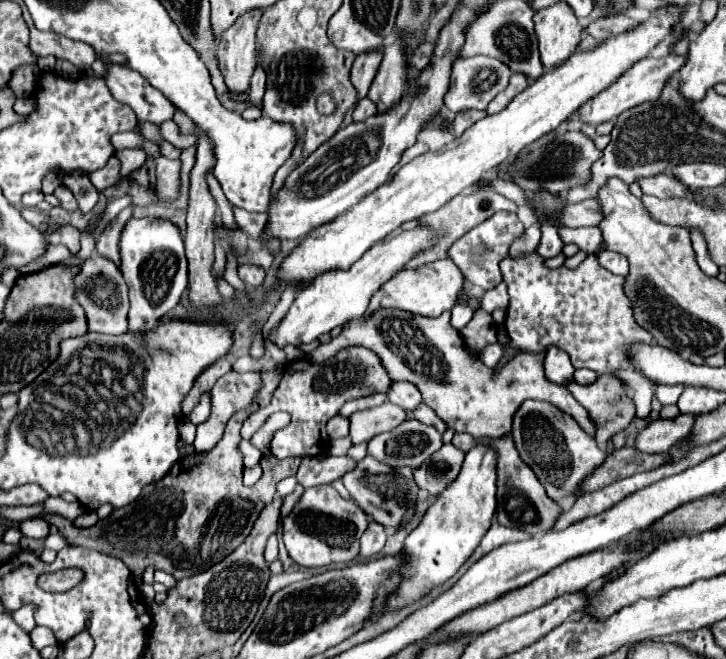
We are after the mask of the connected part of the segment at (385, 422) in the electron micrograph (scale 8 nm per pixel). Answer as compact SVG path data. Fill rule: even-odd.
M384 402L382 406L354 412L350 416L350 438L354 444L368 442L378 434L396 428L404 418L406 412L392 402Z

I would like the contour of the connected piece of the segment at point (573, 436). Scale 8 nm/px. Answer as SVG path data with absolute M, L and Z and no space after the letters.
M526 400L514 416L512 438L520 458L534 470L554 502L572 496L606 458L606 454L596 446L594 436L588 436L572 416L560 412L548 402Z

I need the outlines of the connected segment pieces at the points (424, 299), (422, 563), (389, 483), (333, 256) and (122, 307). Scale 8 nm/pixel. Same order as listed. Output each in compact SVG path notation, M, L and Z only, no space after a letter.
M450 258L420 266L416 270L402 270L392 280L388 280L384 288L376 292L376 296L372 296L366 316L376 312L378 308L400 308L420 316L440 316L440 312L452 310L464 288L464 282L466 282L464 274L456 268L456 264Z
M474 444L468 450L466 460L460 468L460 476L436 498L428 508L418 528L414 528L404 544L406 566L402 568L404 584L398 594L388 600L388 610L406 606L426 596L434 586L440 586L452 578L458 568L470 558L482 536L490 528L490 518L496 512L496 460L498 452L492 446Z
M370 456L360 460L354 470L346 472L342 476L344 486L350 492L350 498L358 502L358 506L372 516L382 526L398 526L406 514L408 508L416 504L418 486L412 476L412 468L392 468L388 464L382 464Z
M680 4L658 8L636 28L630 28L620 36L606 38L604 42L596 44L594 50L574 52L564 64L544 72L538 80L534 80L500 114L478 120L460 138L442 146L440 150L414 158L400 168L390 184L380 186L348 212L310 232L304 242L288 258L284 258L280 276L288 278L294 284L308 284L326 270L350 268L356 260L360 260L360 256L364 256L370 246L384 240L400 224L438 210L462 190L478 184L478 180L488 170L496 168L502 162L514 160L532 142L548 132L554 132L562 122L578 112L580 106L614 84L616 78L632 68L632 64L646 58L662 40L672 34L678 24L682 24L682 12L684 6Z
M92 256L82 264L80 274L76 276L76 298L80 306L86 312L88 328L96 334L124 334L128 332L128 286L120 274L120 270L114 266L114 262L104 260L102 256Z

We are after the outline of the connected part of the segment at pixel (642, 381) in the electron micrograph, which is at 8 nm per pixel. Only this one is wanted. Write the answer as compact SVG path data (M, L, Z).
M632 366L620 368L614 372L616 378L622 380L624 386L628 386L634 394L634 404L636 404L636 418L648 420L650 416L650 402L654 398L654 382L644 378L640 372L634 372Z

